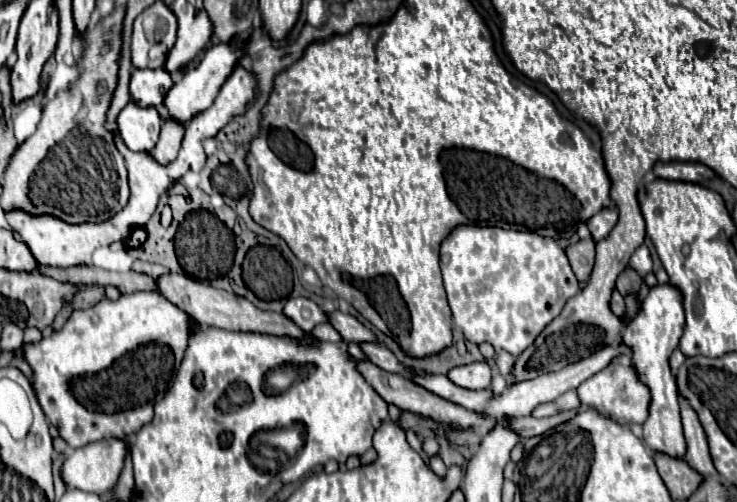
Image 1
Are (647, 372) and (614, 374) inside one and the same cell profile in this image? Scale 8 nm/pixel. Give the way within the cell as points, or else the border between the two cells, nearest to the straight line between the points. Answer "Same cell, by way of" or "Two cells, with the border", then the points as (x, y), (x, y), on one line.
Two cells, with the border (631, 366), (634, 374), (637, 374), (638, 380), (643, 382), (650, 391), (649, 416), (640, 428)

